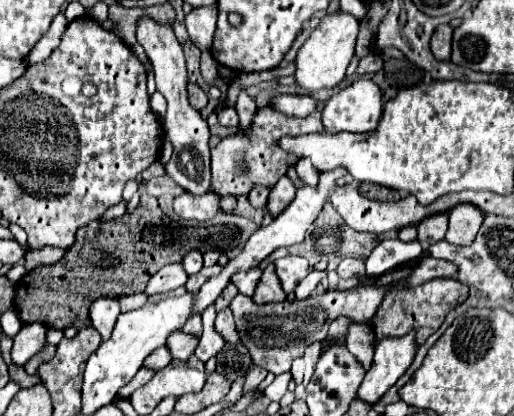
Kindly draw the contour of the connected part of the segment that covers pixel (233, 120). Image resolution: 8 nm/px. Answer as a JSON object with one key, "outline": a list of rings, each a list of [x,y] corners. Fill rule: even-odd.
{"outline":[[[232,106],[222,108],[222,110],[218,112],[218,122],[220,122],[222,126],[238,126],[238,114],[236,114],[236,110],[234,110]]]}

